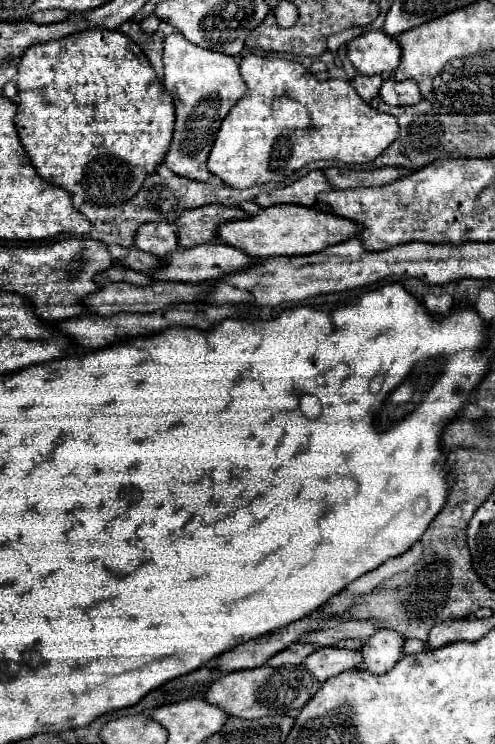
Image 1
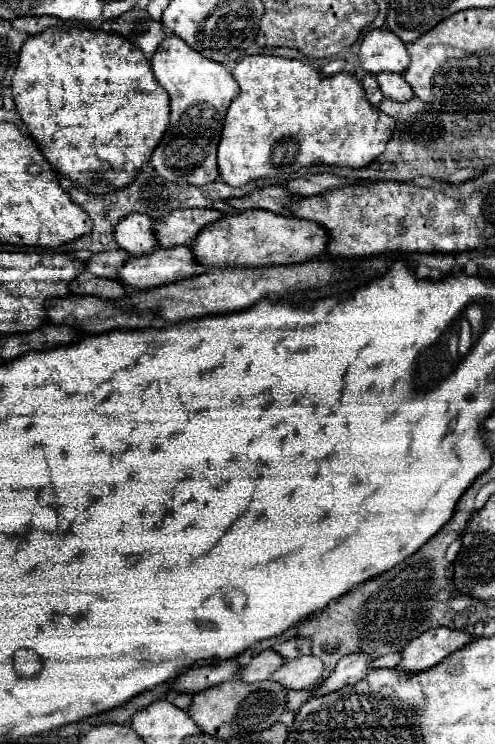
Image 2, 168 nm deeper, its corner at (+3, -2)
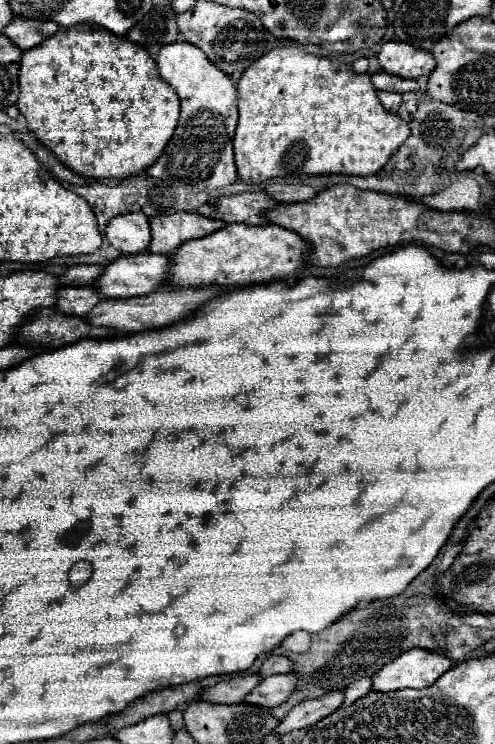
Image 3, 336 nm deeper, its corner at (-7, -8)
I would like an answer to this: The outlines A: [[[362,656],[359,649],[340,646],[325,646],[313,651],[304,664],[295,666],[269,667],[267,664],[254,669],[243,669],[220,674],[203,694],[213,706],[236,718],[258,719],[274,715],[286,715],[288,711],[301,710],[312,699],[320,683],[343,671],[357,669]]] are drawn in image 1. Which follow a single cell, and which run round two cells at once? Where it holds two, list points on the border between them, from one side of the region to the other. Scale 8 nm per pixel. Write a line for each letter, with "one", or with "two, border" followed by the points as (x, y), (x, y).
A: two, border (303, 664), (302, 666), (319, 683)

